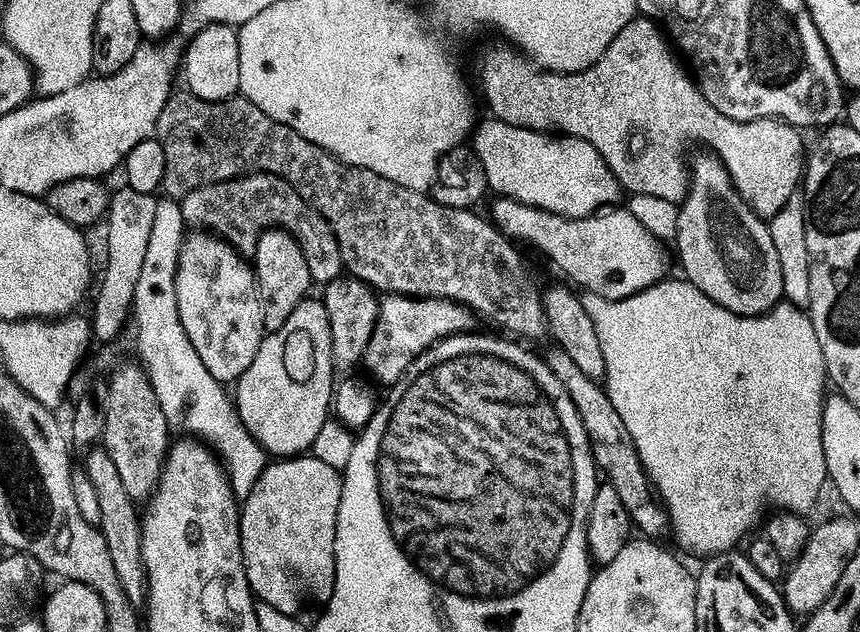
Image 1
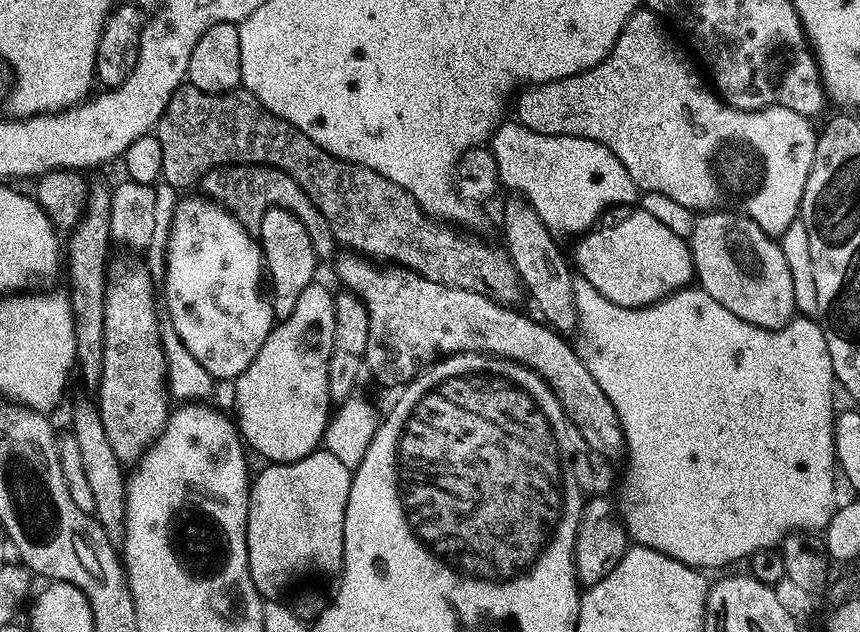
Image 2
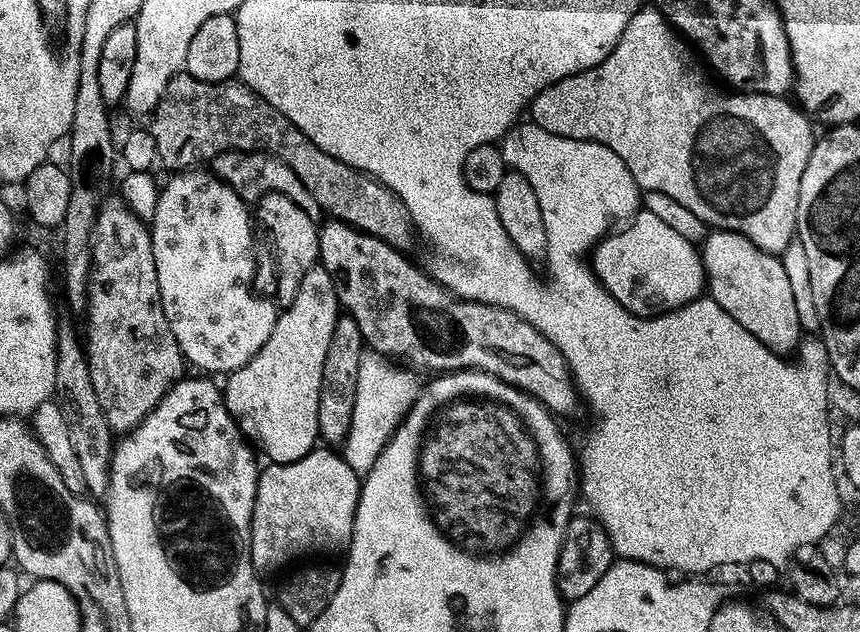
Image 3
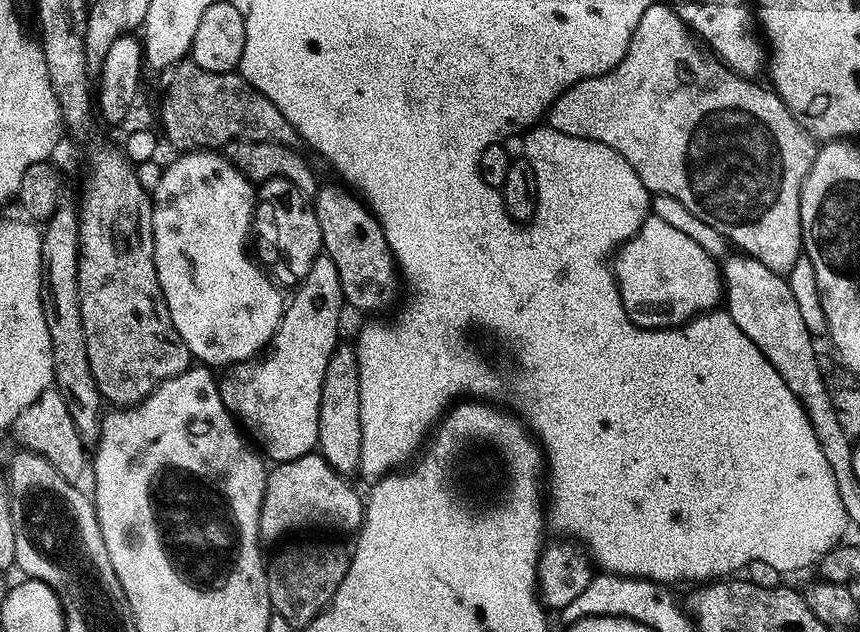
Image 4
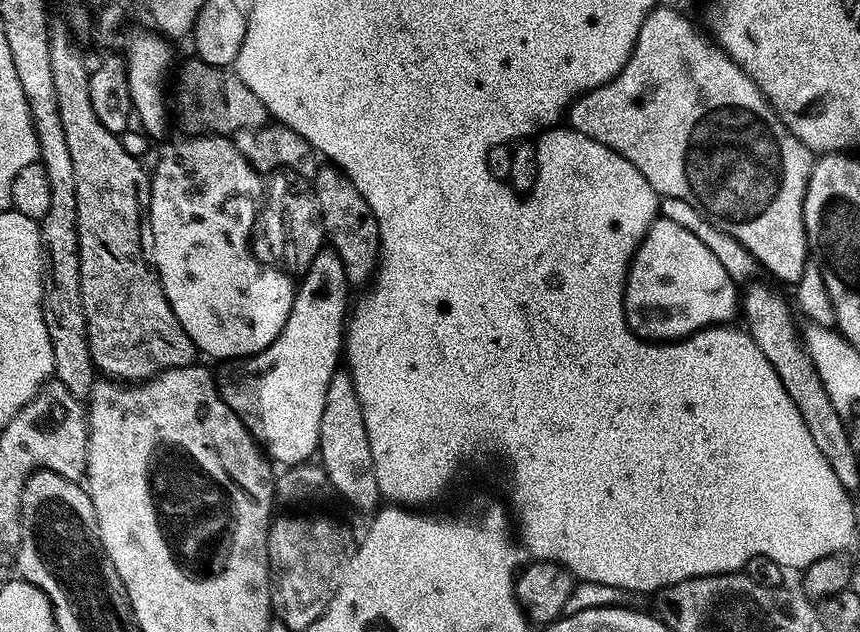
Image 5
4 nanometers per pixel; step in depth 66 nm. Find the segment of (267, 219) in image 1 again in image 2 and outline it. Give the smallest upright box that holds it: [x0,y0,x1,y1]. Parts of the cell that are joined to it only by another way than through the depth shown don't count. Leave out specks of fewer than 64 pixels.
[231,163,334,258]

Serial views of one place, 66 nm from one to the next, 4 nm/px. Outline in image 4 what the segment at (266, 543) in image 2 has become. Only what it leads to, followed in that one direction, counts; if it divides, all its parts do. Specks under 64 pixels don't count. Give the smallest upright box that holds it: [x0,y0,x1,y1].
[260,454,366,540]

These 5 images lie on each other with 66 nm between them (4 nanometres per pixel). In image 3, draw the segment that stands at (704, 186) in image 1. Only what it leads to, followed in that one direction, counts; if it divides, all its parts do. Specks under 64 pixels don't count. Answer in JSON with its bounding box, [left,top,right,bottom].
[702,230,802,354]

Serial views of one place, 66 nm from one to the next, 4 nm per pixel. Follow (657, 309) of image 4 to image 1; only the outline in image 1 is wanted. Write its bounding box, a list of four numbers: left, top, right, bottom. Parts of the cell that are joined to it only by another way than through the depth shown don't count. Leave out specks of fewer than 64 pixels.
[490,198,668,300]

